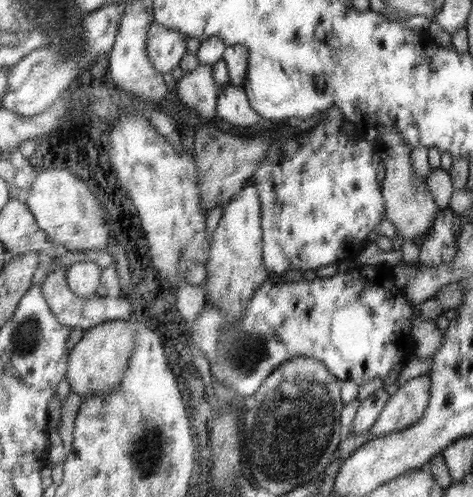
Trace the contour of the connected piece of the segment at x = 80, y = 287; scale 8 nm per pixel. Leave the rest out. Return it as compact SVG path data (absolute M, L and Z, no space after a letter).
M78 261L68 270L68 285L77 295L85 298L97 296L97 288L102 285L101 266L92 261Z

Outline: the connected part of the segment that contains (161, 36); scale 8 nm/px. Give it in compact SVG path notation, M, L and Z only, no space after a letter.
M157 22L149 28L149 59L161 73L173 72L173 68L180 66L183 57L188 53L189 35L169 29Z

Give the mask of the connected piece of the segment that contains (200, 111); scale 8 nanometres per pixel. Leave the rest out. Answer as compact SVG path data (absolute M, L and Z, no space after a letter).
M202 64L195 71L184 73L175 85L179 101L184 103L188 109L193 109L203 120L206 119L206 122L210 122L218 115L218 98L221 86L217 85L217 81L215 81L213 65Z

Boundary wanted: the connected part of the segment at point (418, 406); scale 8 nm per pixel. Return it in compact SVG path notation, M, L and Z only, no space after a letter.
M428 374L409 379L387 402L381 417L369 432L369 440L404 432L417 425L428 410L432 379Z

